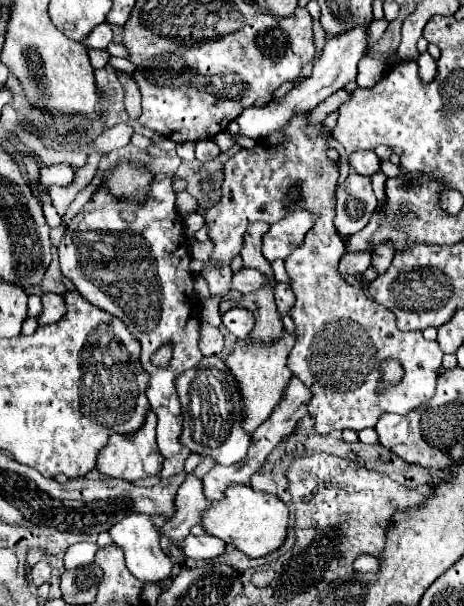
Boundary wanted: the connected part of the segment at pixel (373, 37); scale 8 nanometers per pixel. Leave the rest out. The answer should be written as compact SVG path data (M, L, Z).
M385 18L376 21L376 23L374 20L370 24L367 32L367 41L370 47L373 47L379 41L388 25L389 22Z

